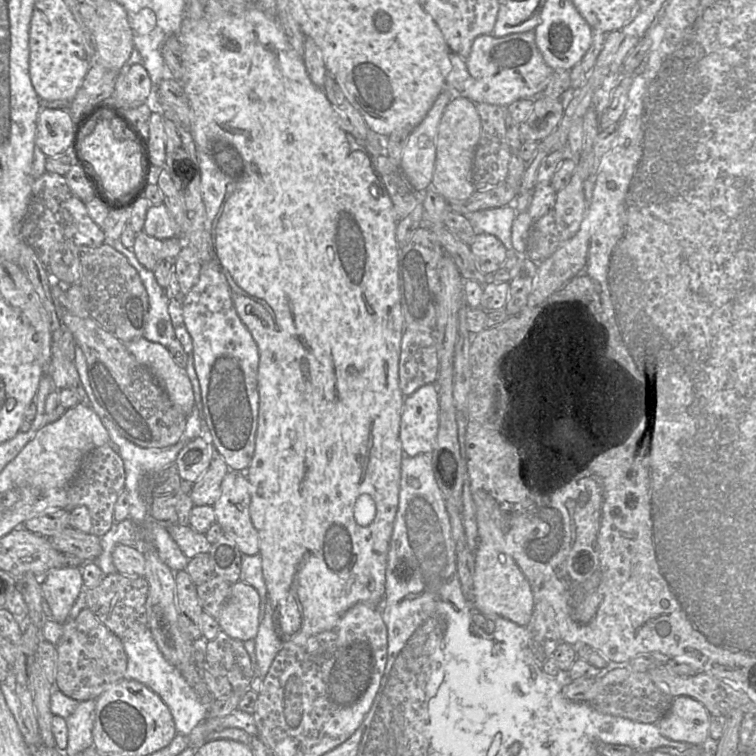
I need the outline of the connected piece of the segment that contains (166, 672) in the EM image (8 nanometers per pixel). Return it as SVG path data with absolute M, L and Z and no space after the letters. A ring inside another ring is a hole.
M149 627L143 628L135 636L122 641L127 655L124 679L138 681L159 695L172 714L177 733L189 736L194 727L206 718L208 707L201 702L177 668L162 655Z

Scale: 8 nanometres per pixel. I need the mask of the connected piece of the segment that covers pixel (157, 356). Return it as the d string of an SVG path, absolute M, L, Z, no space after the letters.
M144 337L129 341L125 346L152 372L175 407L189 416L195 406L192 383L185 368L175 363L167 347Z

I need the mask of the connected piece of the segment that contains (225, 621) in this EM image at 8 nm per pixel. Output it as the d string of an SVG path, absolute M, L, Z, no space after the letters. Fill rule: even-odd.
M238 581L220 610L218 624L229 637L245 642L253 640L258 632L261 600L257 590Z

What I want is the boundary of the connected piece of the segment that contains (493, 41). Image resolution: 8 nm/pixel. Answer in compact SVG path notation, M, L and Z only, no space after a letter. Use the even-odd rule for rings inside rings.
M533 31L495 37L492 34L475 38L465 63L473 84L460 95L474 103L508 106L518 99L535 99L541 95L554 72L544 61Z

